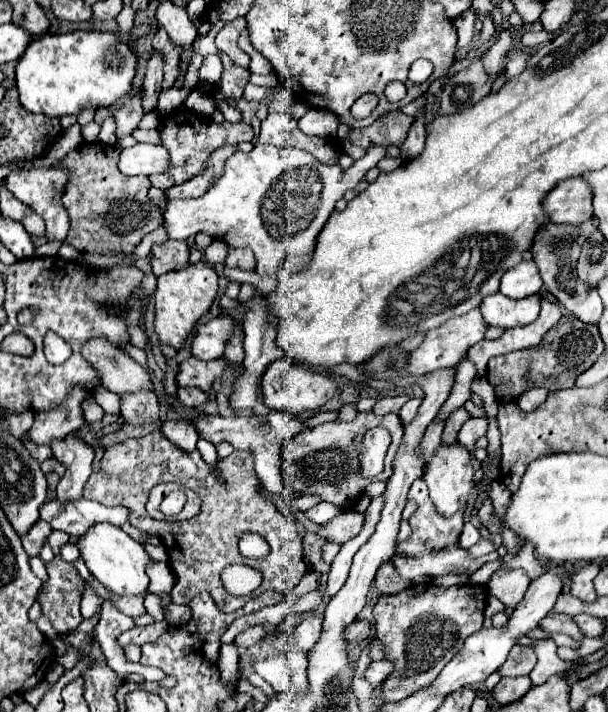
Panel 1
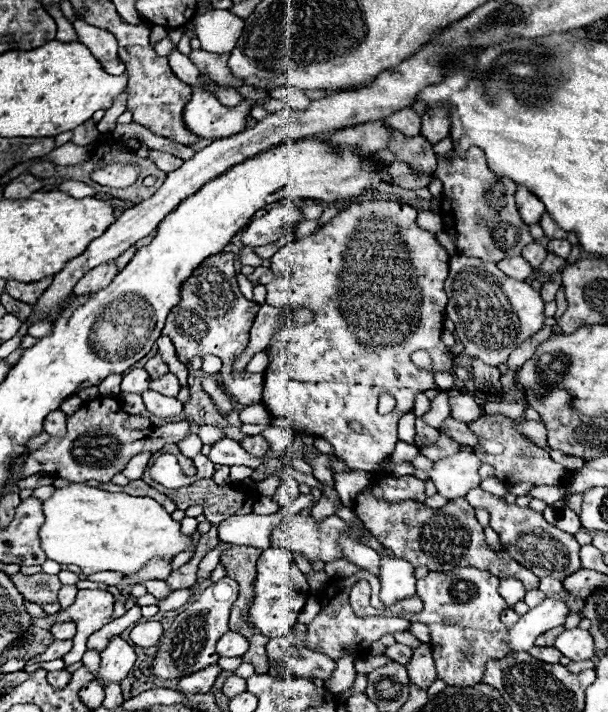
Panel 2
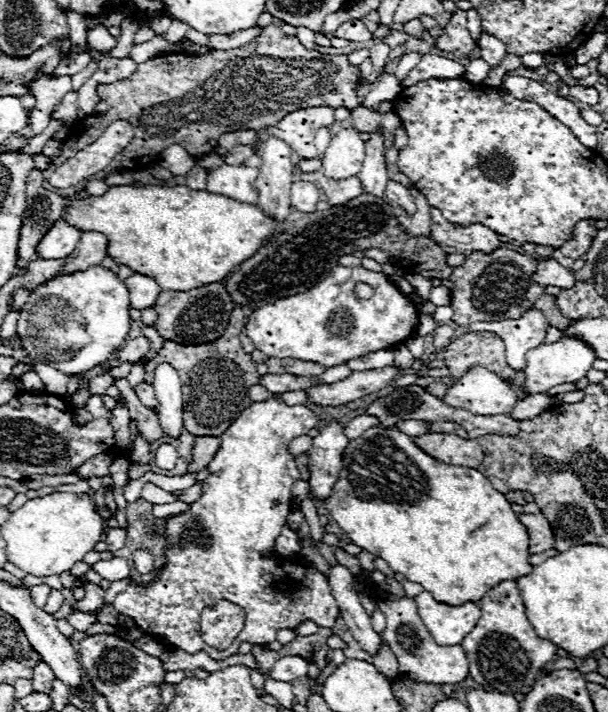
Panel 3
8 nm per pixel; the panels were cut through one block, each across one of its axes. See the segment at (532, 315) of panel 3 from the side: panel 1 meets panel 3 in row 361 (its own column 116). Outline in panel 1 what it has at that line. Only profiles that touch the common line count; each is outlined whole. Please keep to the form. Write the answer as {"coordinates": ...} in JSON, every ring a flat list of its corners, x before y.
{"coordinates":[[54,498,40,508,40,518,46,520,52,528,64,530,70,536,78,538,86,534,88,528,92,528,98,522,110,522,110,524,122,526,124,522,128,522,130,510,126,506,108,508,104,504,98,504,86,498,60,506,60,502]]}

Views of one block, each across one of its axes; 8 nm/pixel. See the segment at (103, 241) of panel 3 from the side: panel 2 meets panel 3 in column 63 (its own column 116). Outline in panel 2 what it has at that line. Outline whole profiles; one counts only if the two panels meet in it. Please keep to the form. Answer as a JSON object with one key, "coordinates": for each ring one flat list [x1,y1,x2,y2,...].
{"coordinates":[[114,262,96,266,94,270,86,272,84,278,74,286,74,296,82,296,82,294,90,294,90,292,98,292,98,290,106,288,114,280,116,274,118,274,118,268]]}

